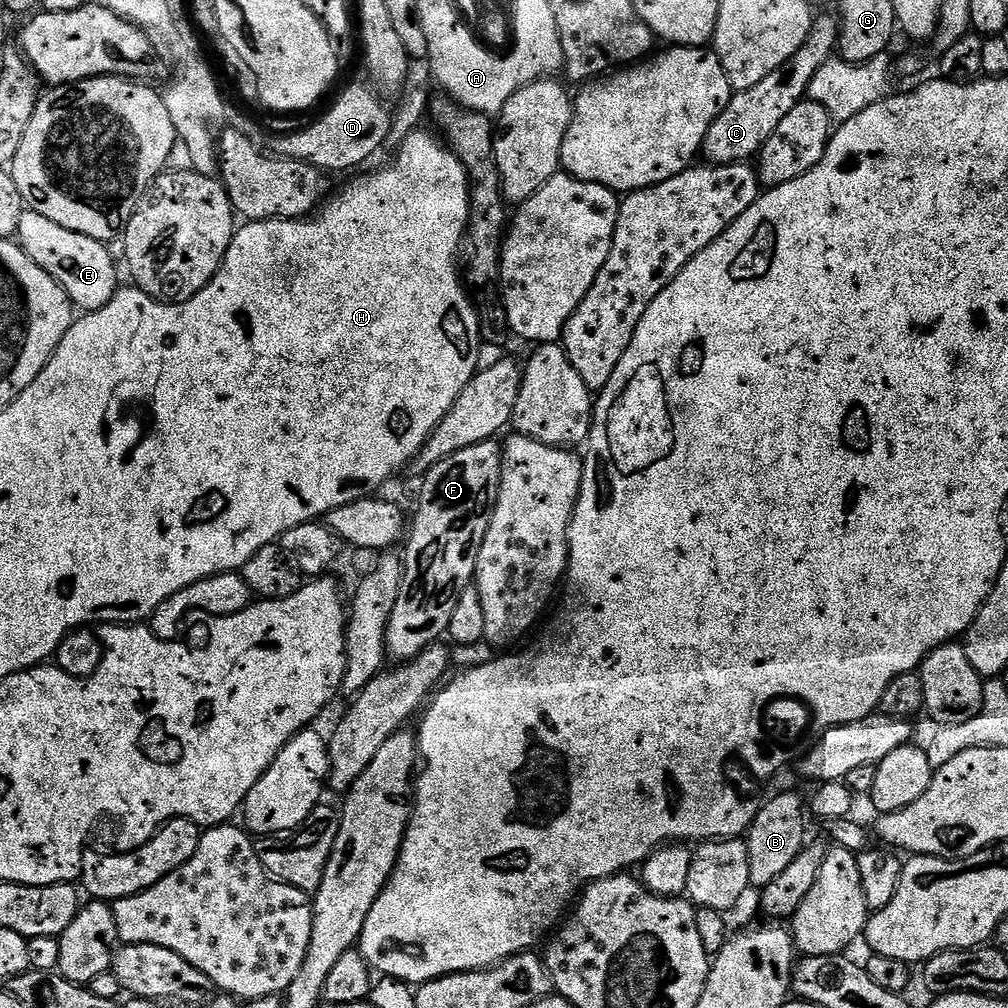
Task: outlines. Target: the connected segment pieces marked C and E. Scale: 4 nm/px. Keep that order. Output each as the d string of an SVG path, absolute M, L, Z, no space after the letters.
M817 15L812 22L812 32L806 38L804 45L787 60L778 70L774 70L758 86L750 86L750 90L737 92L732 101L714 118L710 130L706 130L706 138L702 156L710 164L739 164L748 162L759 153L763 144L778 130L778 125L794 106L805 99L810 86L810 78L818 74L818 66L833 59L838 48L840 25L837 17Z
M31 210L22 214L15 239L25 254L34 258L34 262L38 262L38 266L42 266L42 270L46 270L46 274L50 274L58 286L62 286L62 290L81 313L102 310L102 306L109 304L121 287L122 281L116 273L118 264L110 256L107 243L103 240L86 238L86 234L66 230L58 226L58 222L50 222L50 218Z

